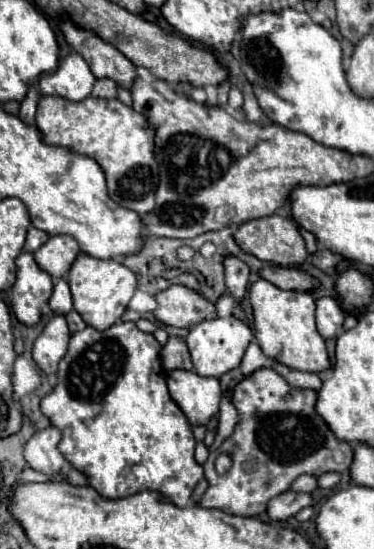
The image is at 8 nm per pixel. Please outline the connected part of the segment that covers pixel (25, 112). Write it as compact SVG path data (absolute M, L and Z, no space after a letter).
M31 84L25 100L21 102L21 112L19 112L19 118L21 118L25 124L35 124L35 108L37 108L39 96L41 96L41 94L39 94L37 84Z

